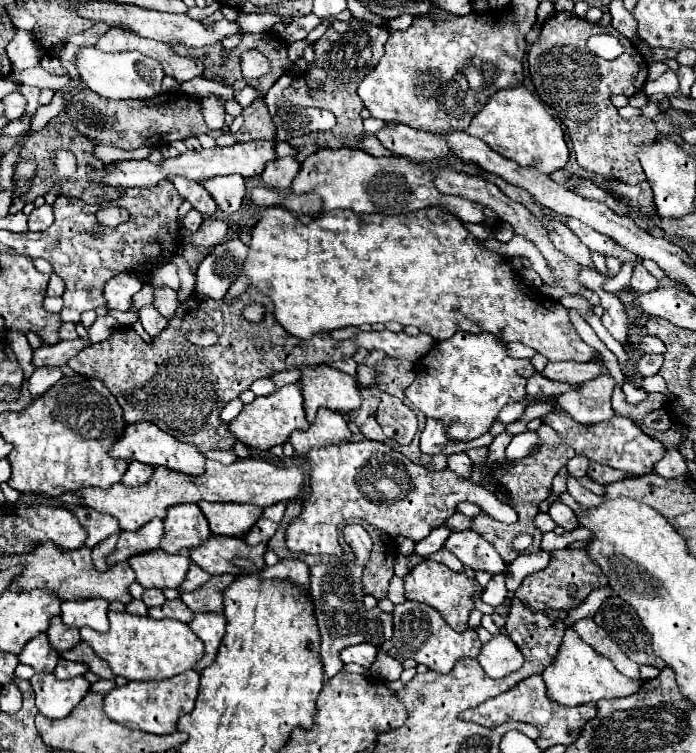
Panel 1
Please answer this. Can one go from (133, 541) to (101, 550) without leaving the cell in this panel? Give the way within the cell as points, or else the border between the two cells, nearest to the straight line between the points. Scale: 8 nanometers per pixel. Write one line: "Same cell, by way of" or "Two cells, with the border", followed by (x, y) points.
Two cells, with the border (109, 567), (109, 564), (106, 562), (106, 558), (110, 556), (110, 554), (114, 552), (114, 550), (116, 549), (116, 544), (119, 540), (119, 535)

